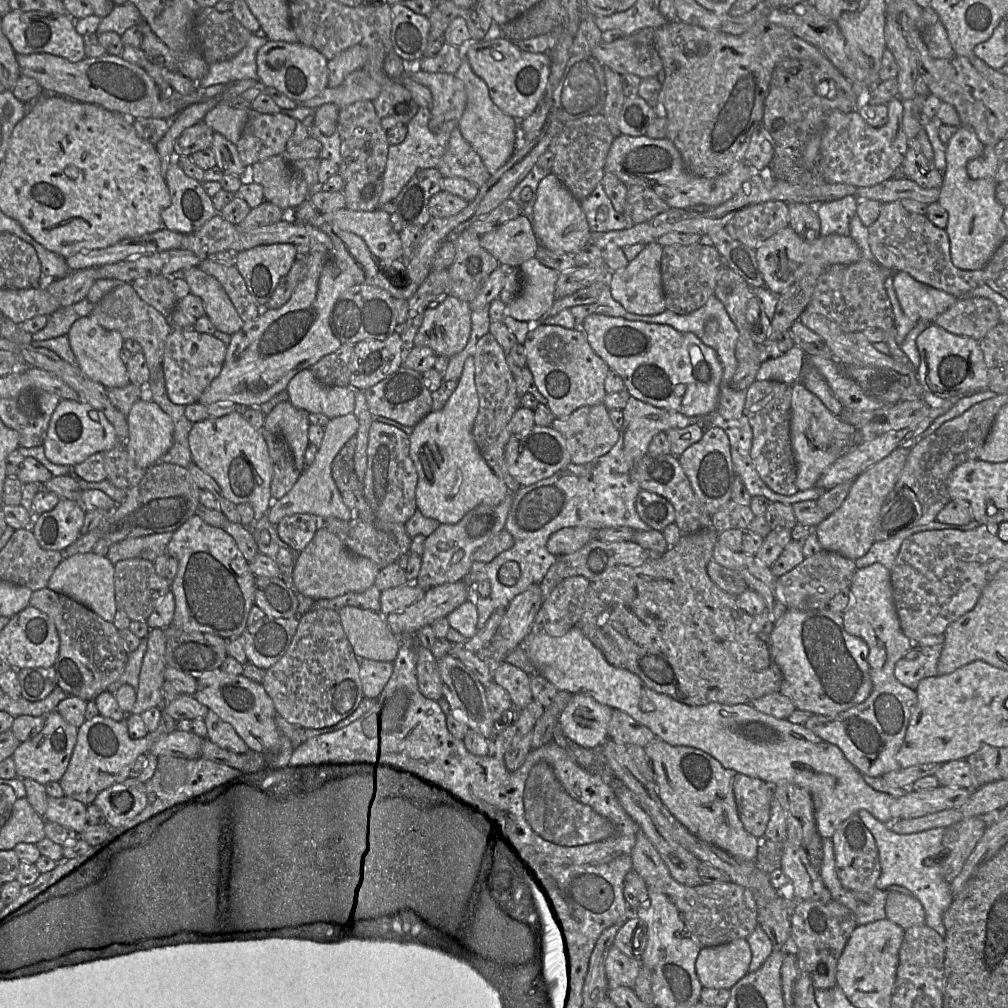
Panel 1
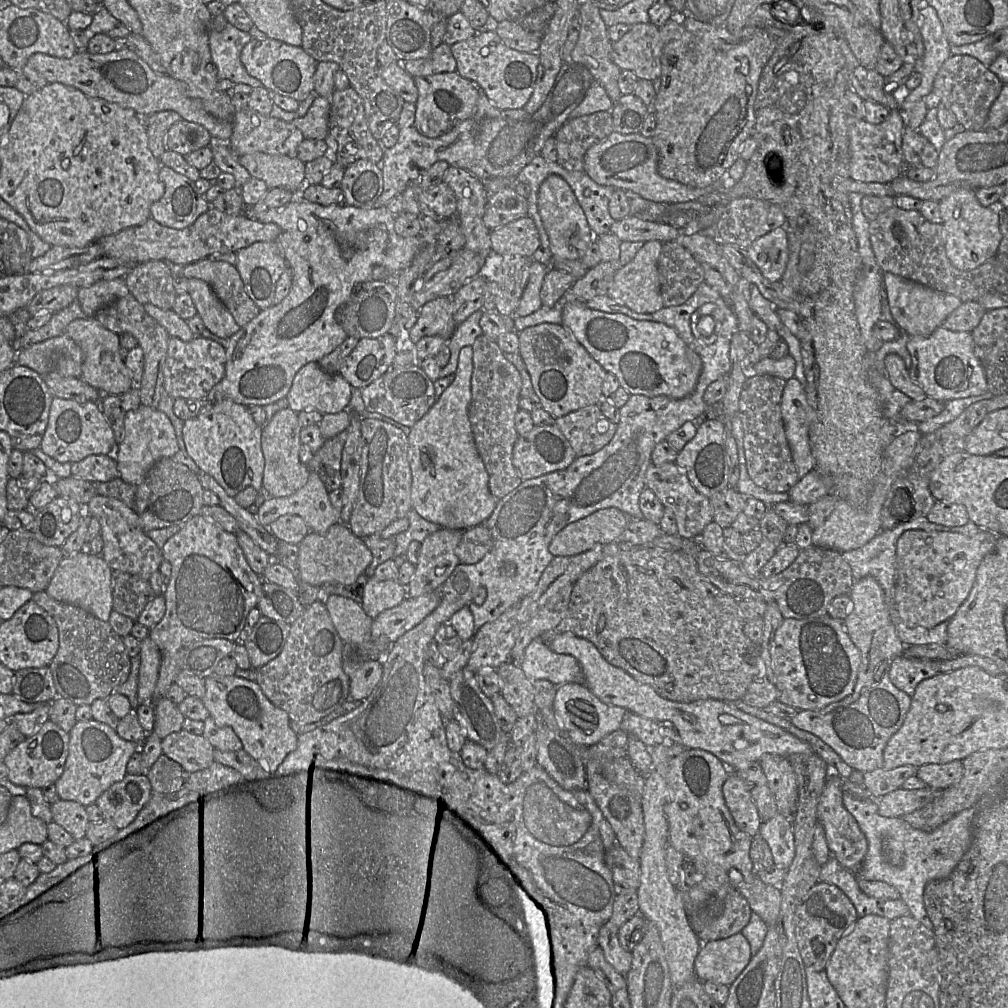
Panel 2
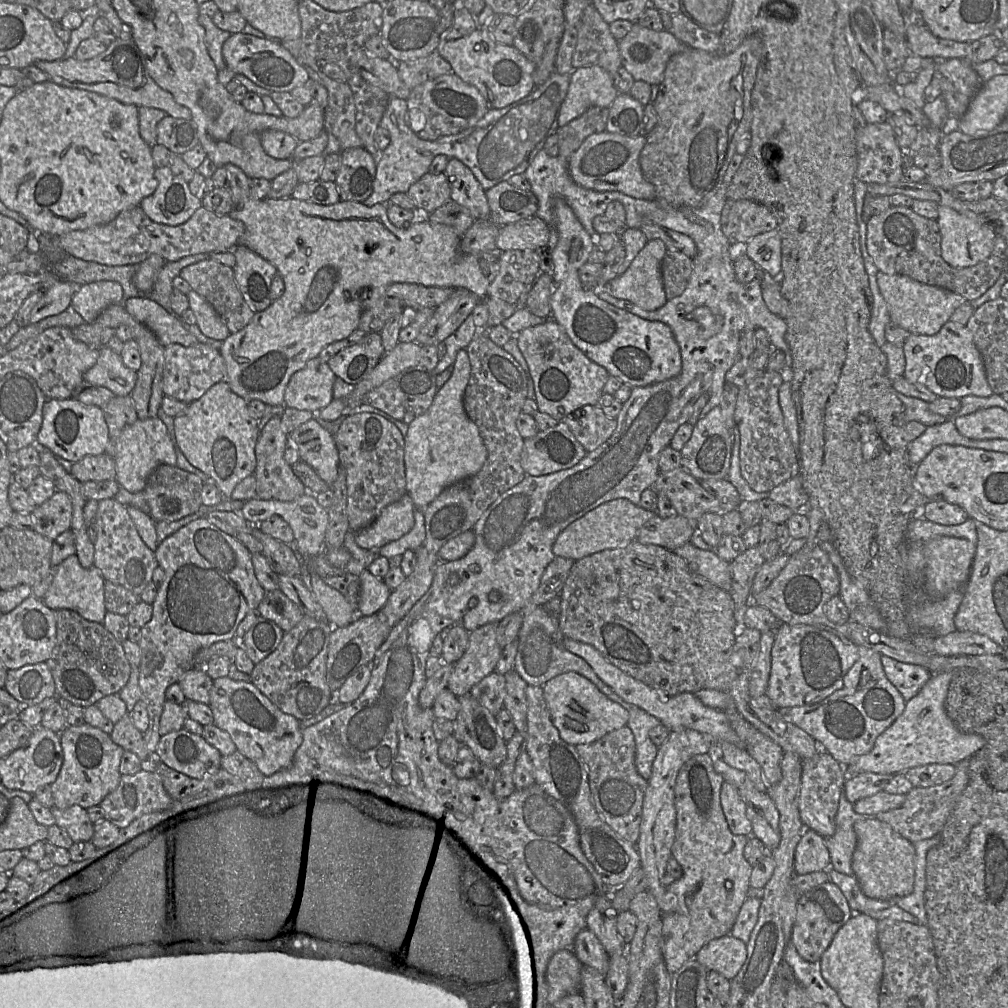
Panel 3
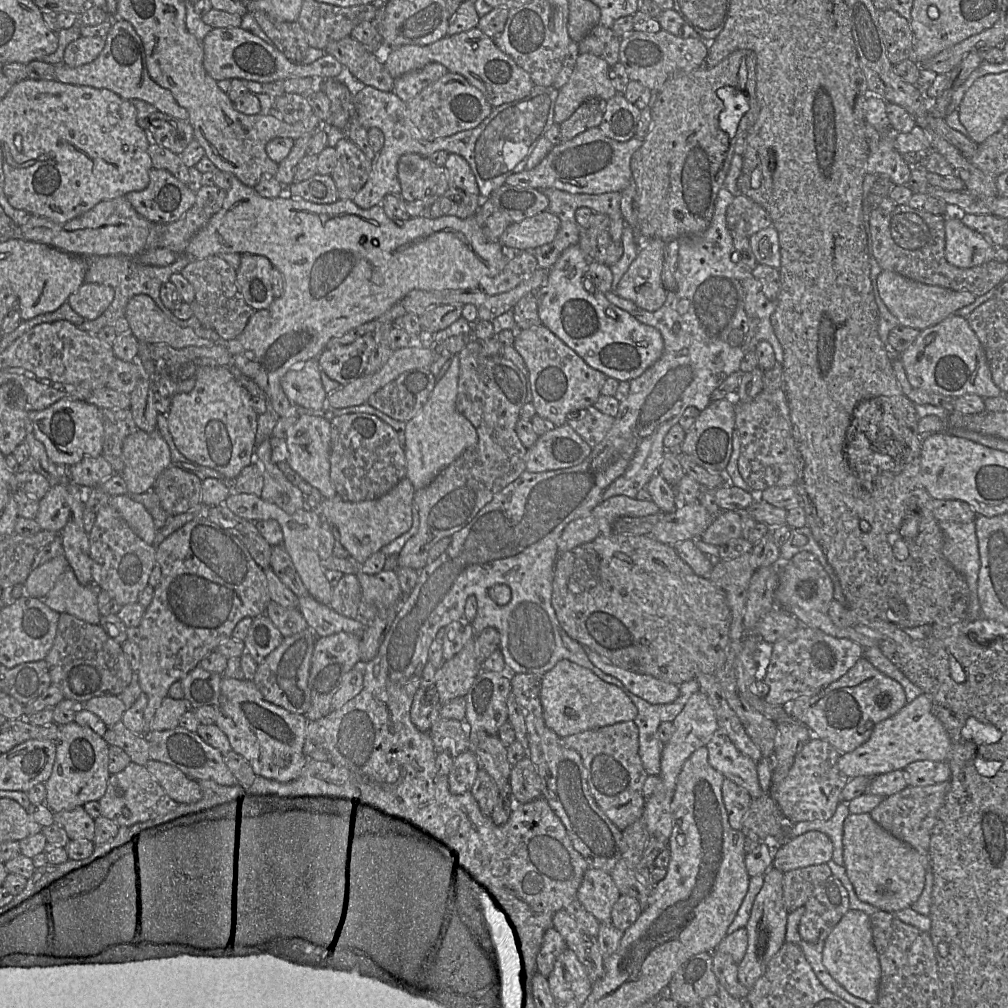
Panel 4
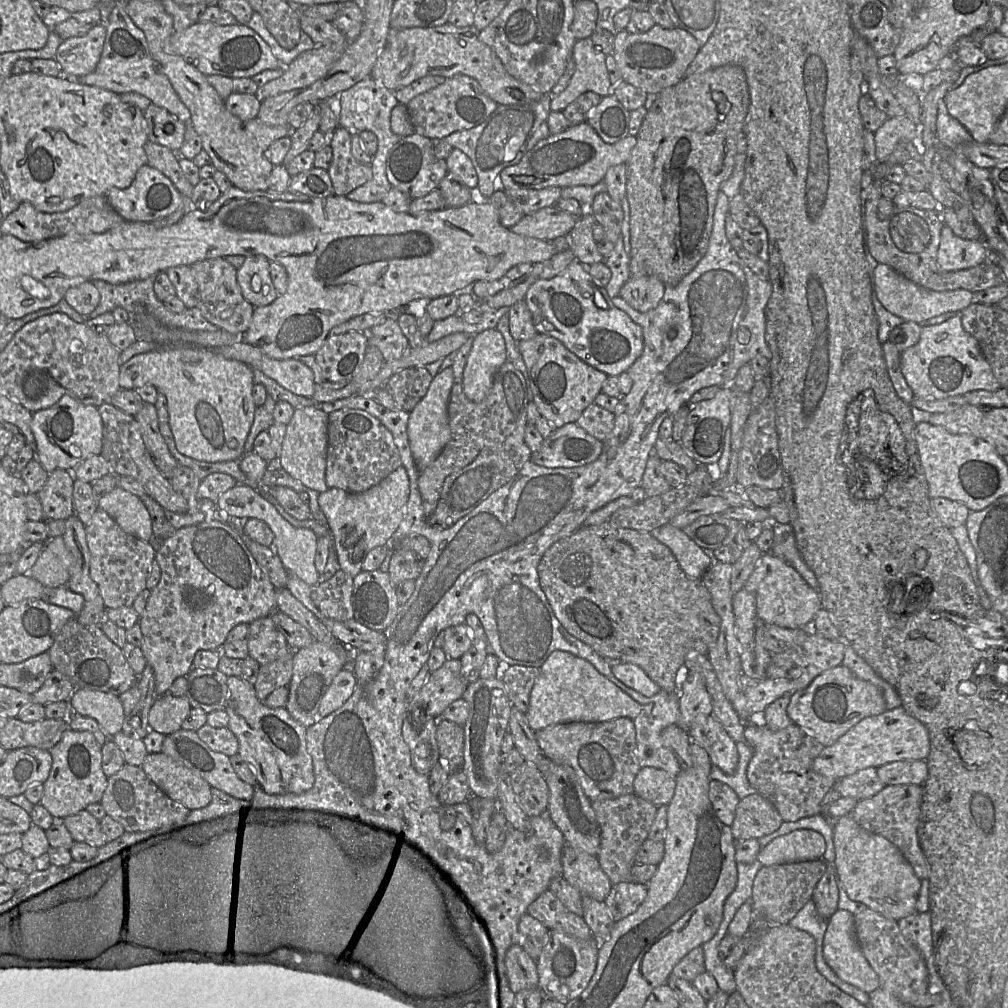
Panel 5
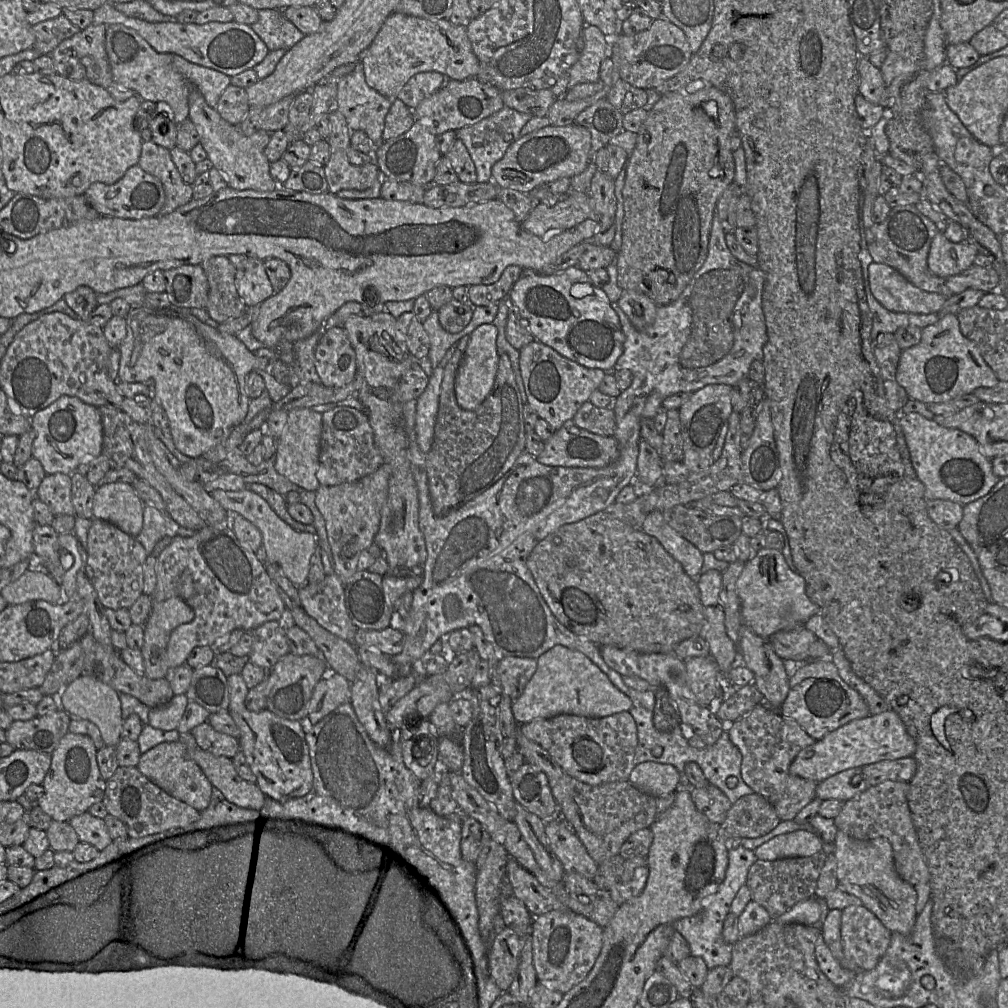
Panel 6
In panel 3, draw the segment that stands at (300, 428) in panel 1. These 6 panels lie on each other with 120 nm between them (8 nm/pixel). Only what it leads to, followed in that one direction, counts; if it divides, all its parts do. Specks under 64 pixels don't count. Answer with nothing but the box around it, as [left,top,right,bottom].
[255,416,307,501]

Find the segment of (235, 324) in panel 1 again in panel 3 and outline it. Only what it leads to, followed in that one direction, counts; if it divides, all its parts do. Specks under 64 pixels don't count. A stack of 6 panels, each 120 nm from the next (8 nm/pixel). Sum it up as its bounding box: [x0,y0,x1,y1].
[187,290,231,340]

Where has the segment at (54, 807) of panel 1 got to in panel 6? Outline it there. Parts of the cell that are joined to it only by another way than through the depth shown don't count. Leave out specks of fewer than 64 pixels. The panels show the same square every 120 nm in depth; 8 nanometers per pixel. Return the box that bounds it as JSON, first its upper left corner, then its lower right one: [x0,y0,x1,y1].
[69,811,113,851]

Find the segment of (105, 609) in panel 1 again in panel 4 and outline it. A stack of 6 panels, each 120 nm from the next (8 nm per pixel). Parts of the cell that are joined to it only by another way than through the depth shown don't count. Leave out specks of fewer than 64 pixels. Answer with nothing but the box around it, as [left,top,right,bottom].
[39,566,101,625]

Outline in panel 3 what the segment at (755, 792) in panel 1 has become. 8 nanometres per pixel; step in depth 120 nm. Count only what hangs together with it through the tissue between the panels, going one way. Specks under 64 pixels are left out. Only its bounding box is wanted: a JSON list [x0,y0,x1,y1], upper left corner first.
[720,781,752,836]

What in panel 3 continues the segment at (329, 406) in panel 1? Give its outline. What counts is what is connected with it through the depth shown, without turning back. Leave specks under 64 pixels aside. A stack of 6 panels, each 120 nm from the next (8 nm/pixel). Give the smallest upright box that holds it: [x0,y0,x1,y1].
[284,356,336,413]

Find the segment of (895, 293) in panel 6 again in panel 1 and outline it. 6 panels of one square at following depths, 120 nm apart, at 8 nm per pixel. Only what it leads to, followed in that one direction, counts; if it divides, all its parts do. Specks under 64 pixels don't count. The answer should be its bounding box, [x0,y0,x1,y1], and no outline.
[893,271,958,322]

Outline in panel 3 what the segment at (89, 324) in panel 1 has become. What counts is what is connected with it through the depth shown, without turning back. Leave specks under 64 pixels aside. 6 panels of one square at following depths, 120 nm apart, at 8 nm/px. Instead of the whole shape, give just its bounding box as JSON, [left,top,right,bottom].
[84,345,137,396]

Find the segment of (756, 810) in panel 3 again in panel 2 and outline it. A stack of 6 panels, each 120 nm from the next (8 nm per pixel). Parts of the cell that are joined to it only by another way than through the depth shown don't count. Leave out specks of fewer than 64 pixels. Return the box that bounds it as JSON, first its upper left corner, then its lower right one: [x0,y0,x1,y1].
[758,813,795,870]

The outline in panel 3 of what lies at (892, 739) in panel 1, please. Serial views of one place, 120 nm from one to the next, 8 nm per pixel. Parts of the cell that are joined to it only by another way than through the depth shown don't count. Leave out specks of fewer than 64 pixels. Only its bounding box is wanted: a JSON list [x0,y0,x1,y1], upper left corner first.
[785,646,906,766]

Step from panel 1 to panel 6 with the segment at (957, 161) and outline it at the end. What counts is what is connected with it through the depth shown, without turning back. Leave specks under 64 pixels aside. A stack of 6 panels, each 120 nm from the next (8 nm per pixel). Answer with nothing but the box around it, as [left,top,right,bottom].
[927,232,978,277]

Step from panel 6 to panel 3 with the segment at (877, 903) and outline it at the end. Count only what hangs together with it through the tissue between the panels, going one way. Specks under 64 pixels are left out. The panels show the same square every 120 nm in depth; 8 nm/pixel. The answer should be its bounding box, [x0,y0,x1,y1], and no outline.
[852,817,915,900]

